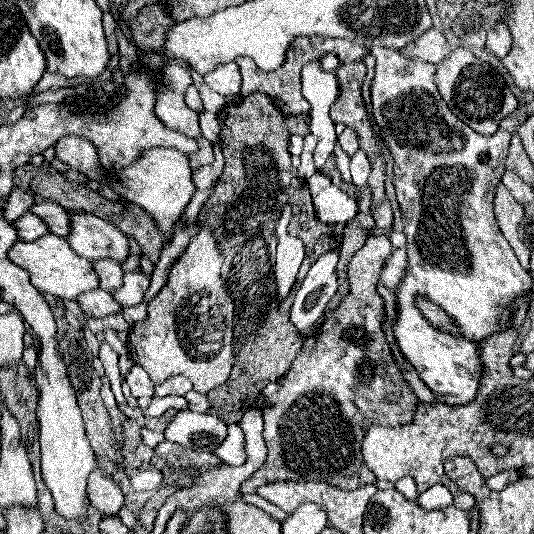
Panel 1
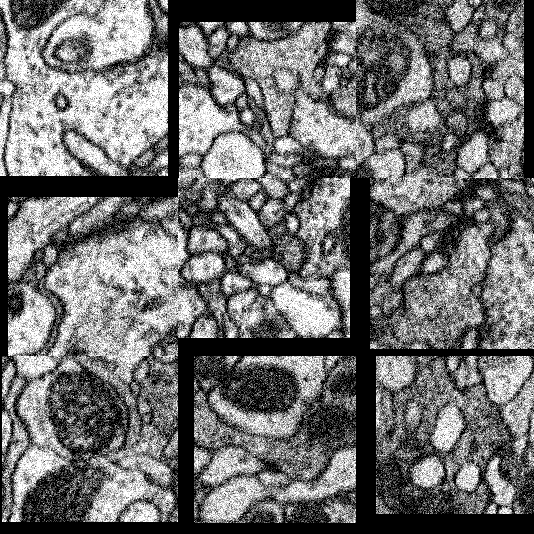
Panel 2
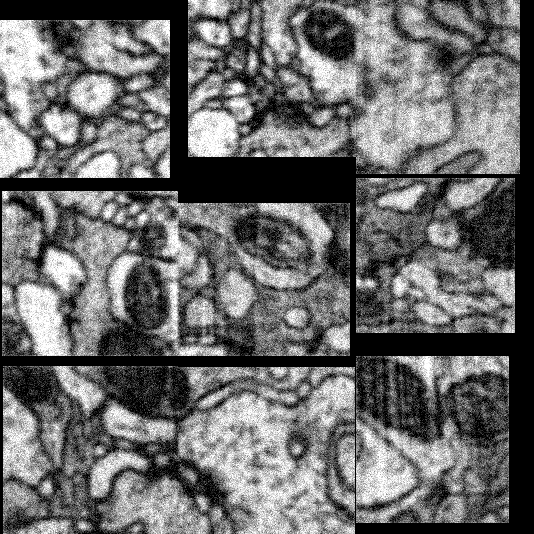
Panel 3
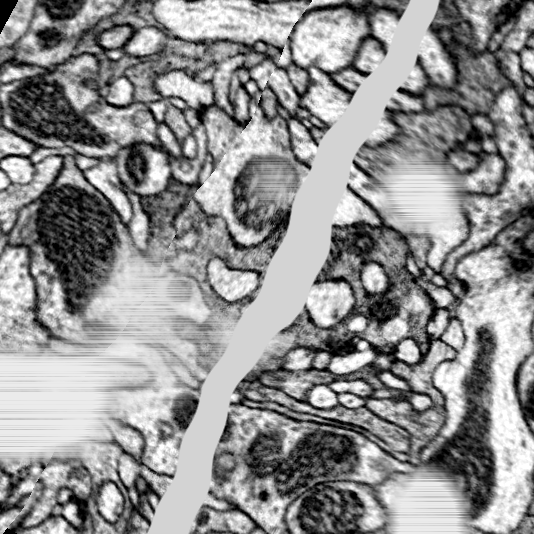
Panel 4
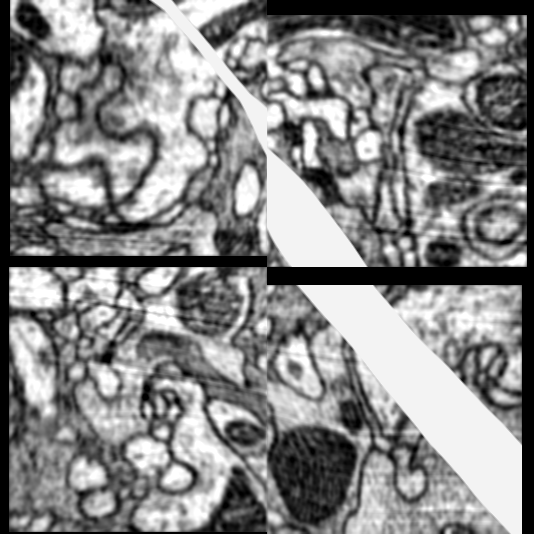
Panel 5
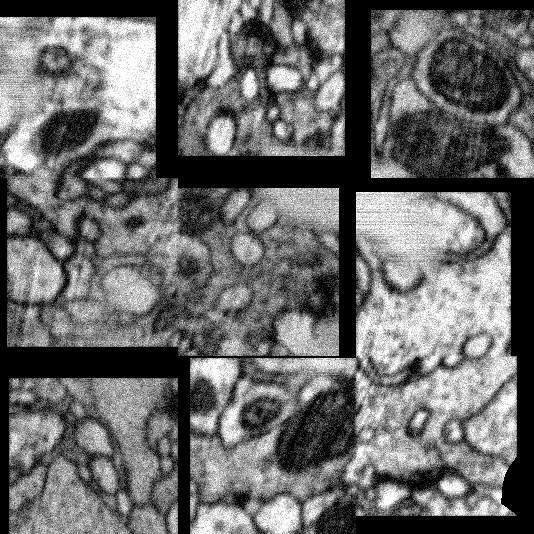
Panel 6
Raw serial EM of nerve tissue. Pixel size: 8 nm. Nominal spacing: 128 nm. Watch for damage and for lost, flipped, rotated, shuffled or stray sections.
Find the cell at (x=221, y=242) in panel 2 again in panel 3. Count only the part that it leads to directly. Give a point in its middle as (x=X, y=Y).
(x=239, y=23)

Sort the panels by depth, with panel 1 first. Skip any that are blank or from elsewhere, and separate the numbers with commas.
1, 4, 5, 6, 3, 2

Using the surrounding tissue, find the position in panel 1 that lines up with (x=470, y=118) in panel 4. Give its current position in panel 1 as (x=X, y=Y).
(x=31, y=182)

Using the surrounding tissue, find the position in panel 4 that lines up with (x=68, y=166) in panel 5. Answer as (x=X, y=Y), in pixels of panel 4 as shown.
(x=514, y=179)

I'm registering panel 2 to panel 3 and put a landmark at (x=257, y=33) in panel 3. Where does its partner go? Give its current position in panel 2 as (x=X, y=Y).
(x=220, y=210)

